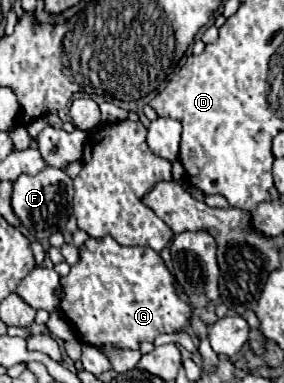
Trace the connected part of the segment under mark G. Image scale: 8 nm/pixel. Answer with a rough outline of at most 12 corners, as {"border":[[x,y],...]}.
{"border":[[91,237],[59,309],[99,351],[191,325],[151,247]]}

